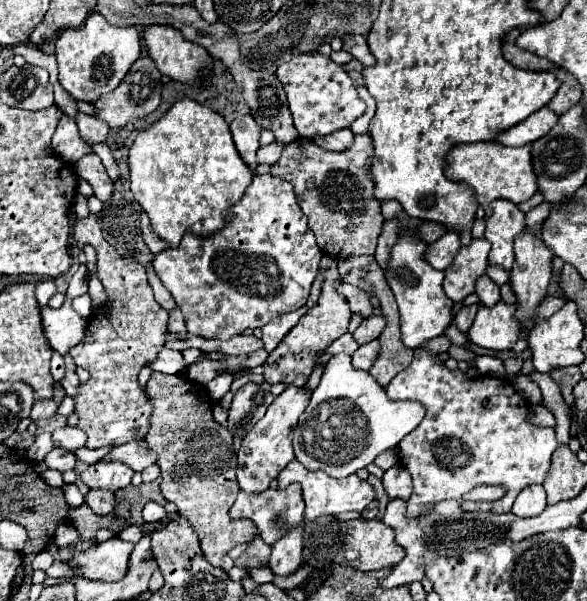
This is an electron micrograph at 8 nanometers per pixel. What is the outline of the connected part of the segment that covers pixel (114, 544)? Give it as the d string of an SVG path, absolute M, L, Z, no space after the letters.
M119 536L109 538L107 542L93 544L87 552L75 554L69 564L77 566L83 578L117 582L129 572L129 558L133 544L121 540Z

